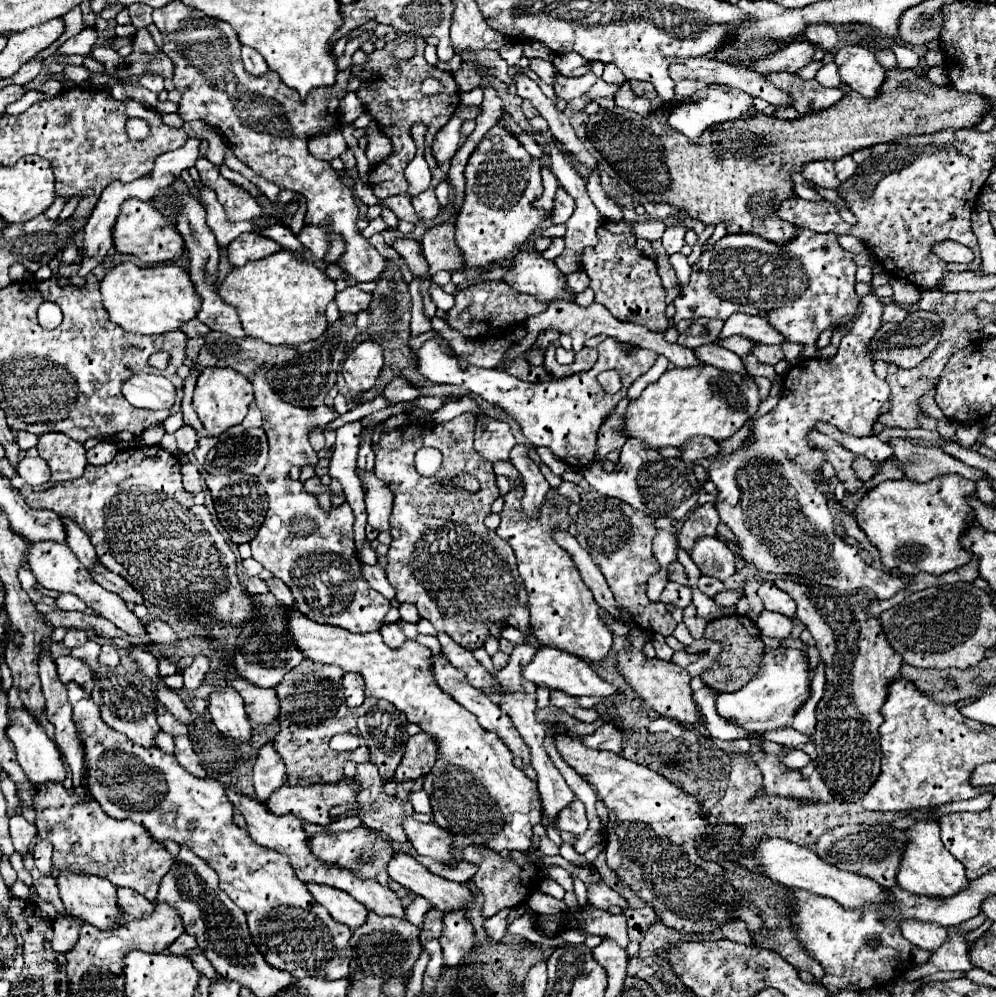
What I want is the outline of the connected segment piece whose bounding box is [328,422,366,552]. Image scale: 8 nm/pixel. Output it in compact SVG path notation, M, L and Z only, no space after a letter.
M350 422L344 424L342 428L336 430L336 448L332 462L328 466L330 476L338 478L342 484L342 490L346 494L346 500L350 502L356 522L354 522L354 532L356 532L356 550L360 552L364 548L364 526L366 526L366 510L364 510L364 490L360 486L360 478L356 474L356 456L358 456L358 442L360 442L360 432L362 424L360 422Z

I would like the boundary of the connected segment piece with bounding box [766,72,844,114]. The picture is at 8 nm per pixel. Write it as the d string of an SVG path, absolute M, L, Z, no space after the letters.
M770 72L766 78L770 84L776 84L782 92L792 96L792 108L800 114L812 114L818 110L826 110L828 106L842 100L844 92L840 88L826 88L818 84L816 78L802 80L798 74L788 72Z

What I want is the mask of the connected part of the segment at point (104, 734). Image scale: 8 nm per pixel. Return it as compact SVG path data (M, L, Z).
M72 682L72 684L66 684L66 690L68 690L68 702L72 706L72 720L76 724L76 732L84 748L84 764L88 770L86 784L92 798L102 806L102 810L110 818L132 820L136 824L142 824L150 832L152 840L156 842L174 840L180 846L186 846L196 856L200 856L206 864L210 864L210 868L214 868L220 878L220 888L230 896L232 902L236 902L244 910L252 940L260 948L260 952L266 956L270 966L288 970L296 978L304 978L304 976L316 976L326 980L350 978L352 930L332 920L326 908L316 904L316 900L312 900L308 886L302 880L298 880L286 856L254 844L248 832L238 828L232 822L232 804L228 802L224 794L222 782L218 782L216 778L200 780L188 774L176 762L174 756L164 754L160 748L150 748L150 750L140 748L132 740L128 740L124 734L114 732L112 728L104 724L104 720L100 718L100 708L92 702L90 694L84 692L84 688Z

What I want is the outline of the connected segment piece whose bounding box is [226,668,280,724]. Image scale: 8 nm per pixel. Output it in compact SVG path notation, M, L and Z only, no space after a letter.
M232 668L228 672L228 686L236 688L236 692L244 698L248 718L256 724L272 724L280 716L280 700L272 688L258 688L236 676Z

